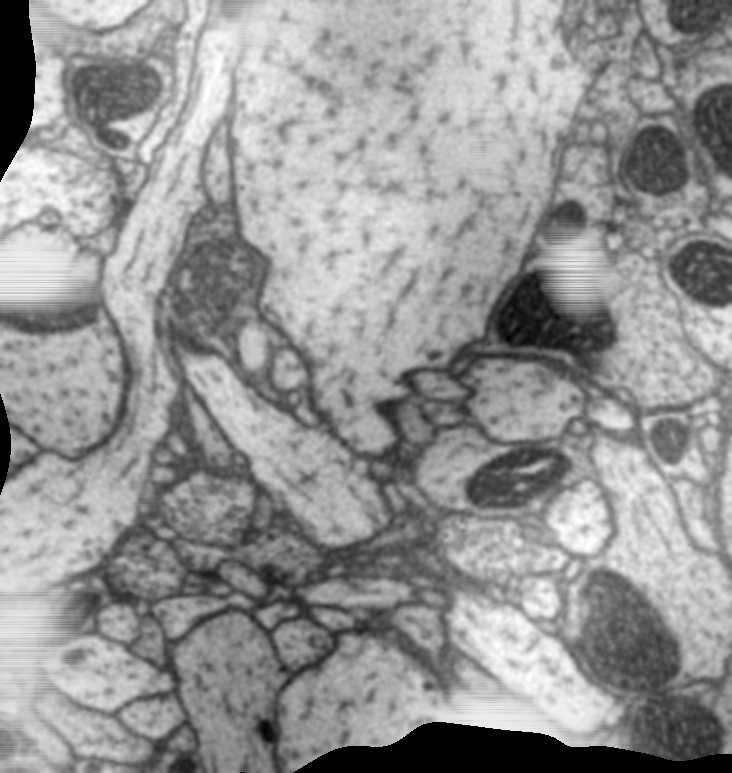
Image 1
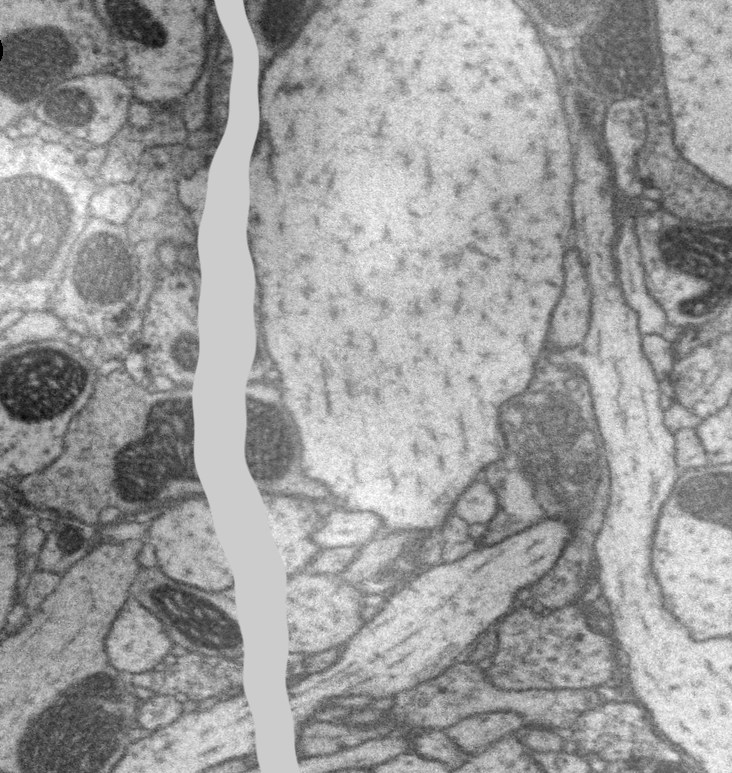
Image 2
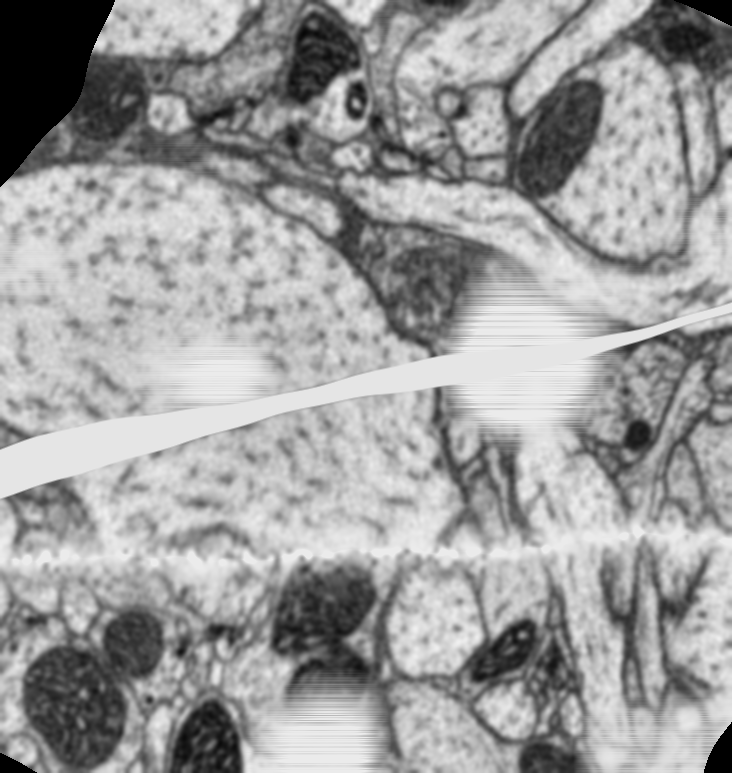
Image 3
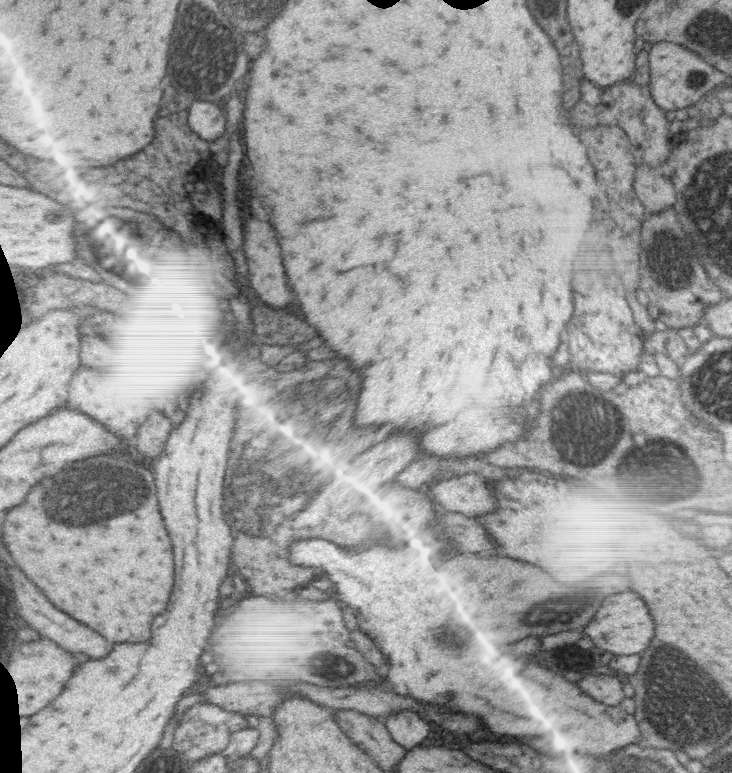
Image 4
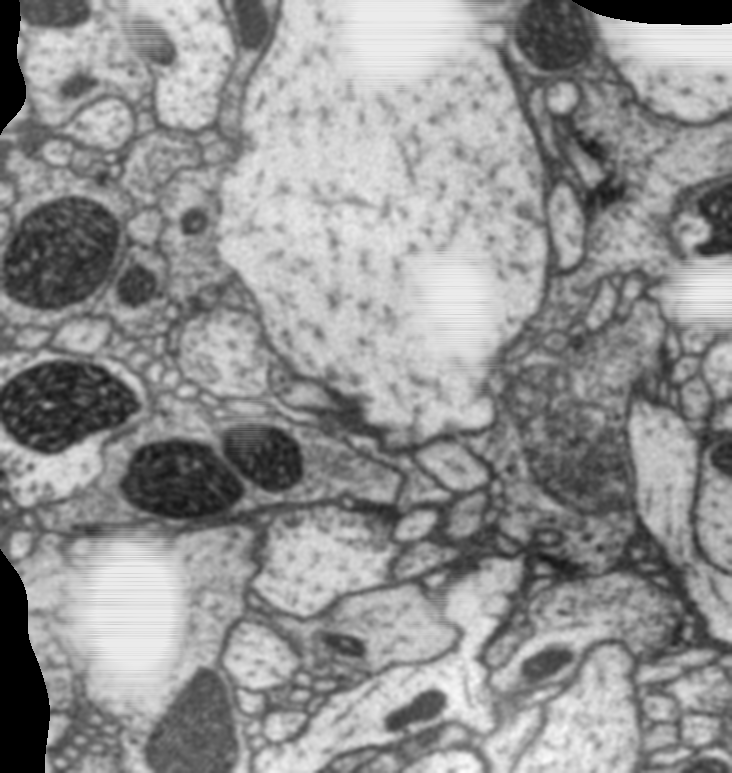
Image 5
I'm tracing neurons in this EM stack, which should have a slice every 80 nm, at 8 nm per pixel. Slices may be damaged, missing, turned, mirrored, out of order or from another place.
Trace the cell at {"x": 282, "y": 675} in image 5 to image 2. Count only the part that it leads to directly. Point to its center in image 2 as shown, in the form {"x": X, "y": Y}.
{"x": 135, "y": 642}

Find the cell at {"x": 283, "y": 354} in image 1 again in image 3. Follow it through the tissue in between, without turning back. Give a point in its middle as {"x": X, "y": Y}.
{"x": 465, "y": 437}

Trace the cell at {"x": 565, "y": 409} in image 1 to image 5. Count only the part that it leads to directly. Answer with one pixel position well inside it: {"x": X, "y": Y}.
{"x": 310, "y": 556}

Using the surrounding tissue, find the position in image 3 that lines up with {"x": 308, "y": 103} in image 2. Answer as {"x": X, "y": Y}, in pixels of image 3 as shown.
{"x": 45, "y": 385}

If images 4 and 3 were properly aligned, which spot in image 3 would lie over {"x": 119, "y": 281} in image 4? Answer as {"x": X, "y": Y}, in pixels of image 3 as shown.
{"x": 367, "y": 73}

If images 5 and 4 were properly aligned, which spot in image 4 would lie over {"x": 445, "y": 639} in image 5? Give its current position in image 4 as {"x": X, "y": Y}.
{"x": 437, "y": 635}

